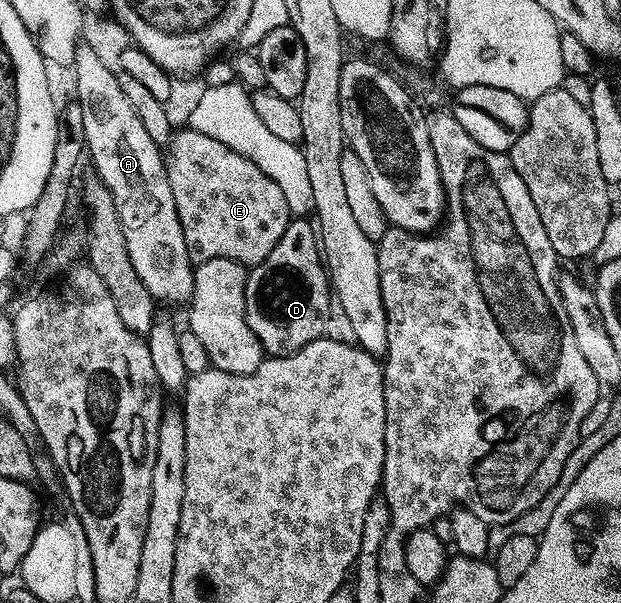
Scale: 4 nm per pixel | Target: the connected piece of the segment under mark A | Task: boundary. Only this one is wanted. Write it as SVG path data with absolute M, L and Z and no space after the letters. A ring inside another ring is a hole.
M85 44L77 45L74 101L82 108L86 154L89 159L92 157L91 169L103 180L104 186L110 188L118 224L122 224L126 252L130 254L130 264L138 274L138 280L157 303L184 304L191 299L194 288L194 262L188 256L182 236L178 208L174 208L166 158L120 89L116 70L108 65L96 50Z

